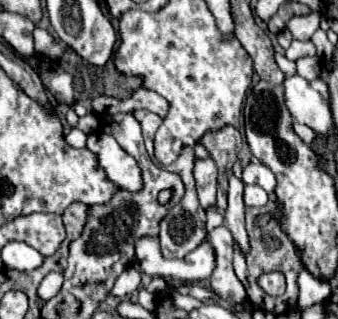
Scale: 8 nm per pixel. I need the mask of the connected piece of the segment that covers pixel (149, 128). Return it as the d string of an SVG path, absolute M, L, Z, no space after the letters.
M138 109L138 111L132 111L132 115L136 117L136 121L142 125L142 135L144 135L144 143L146 143L146 151L150 155L152 161L158 163L158 159L154 157L154 135L162 123L162 119L150 111L144 111L144 109Z

